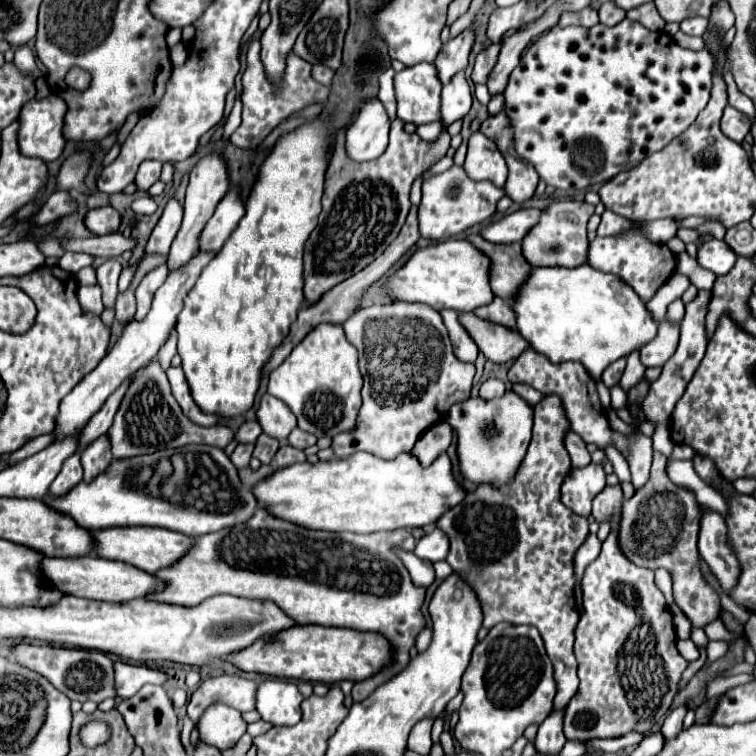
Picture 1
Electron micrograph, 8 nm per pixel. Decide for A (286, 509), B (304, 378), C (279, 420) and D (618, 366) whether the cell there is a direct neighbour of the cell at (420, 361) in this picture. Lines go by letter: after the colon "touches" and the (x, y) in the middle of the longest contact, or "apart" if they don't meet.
A: touches (373, 454)
B: touches (362, 381)
C: apart
D: apart

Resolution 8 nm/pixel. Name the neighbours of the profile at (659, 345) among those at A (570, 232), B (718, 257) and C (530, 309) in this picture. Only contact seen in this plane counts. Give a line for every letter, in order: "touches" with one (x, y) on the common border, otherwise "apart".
A: apart
B: apart
C: touches (652, 338)

